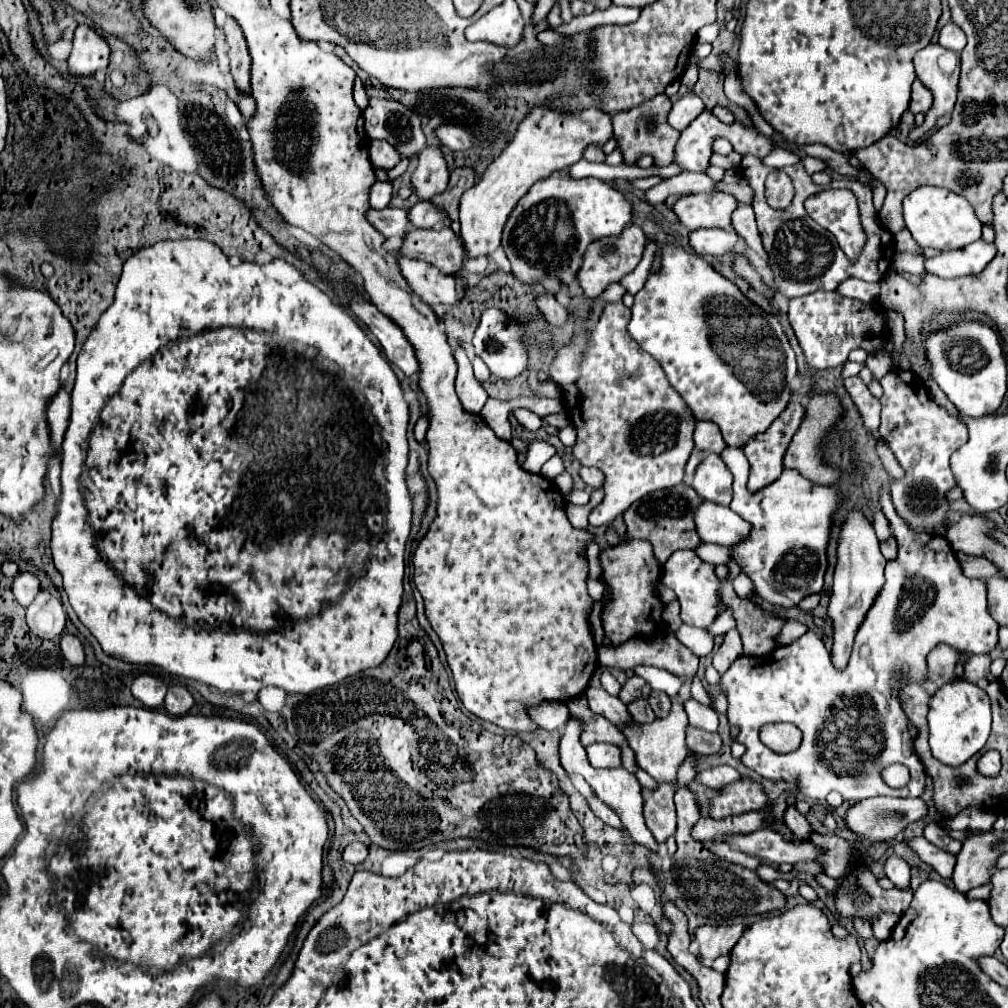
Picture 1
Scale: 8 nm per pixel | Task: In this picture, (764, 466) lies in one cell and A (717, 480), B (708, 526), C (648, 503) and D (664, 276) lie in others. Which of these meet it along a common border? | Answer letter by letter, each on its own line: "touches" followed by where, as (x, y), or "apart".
A: apart
B: apart
C: apart
D: touches (768, 427)

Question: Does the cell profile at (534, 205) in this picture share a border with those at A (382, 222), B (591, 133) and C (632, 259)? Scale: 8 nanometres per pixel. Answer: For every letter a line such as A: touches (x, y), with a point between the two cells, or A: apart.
A: apart
B: touches (522, 197)
C: touches (591, 243)

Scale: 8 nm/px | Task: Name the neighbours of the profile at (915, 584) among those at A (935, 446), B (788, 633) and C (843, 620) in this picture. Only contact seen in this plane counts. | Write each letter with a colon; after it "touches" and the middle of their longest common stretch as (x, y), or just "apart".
A: touches (896, 511)
B: touches (793, 640)
C: touches (860, 625)

